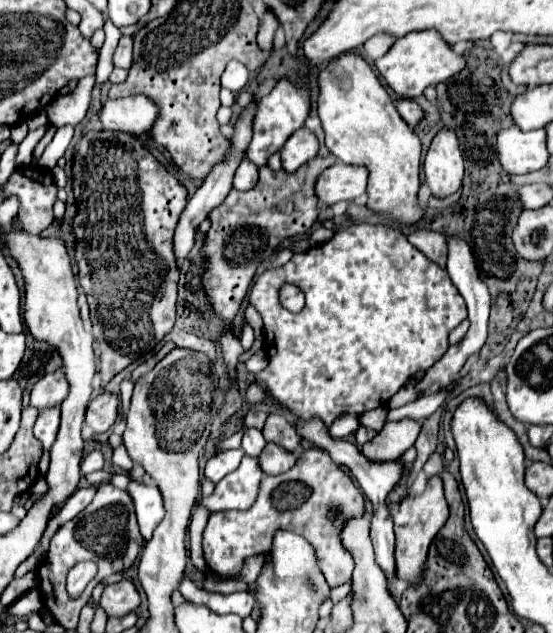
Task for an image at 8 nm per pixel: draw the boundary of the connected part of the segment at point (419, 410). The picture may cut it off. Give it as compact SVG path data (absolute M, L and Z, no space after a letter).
M440 390L438 394L430 394L428 398L418 398L414 402L408 402L404 404L402 408L394 408L394 410L388 410L388 416L386 416L386 422L400 422L404 418L410 418L410 420L416 420L423 424L424 420L436 412L438 406L444 404L444 400L448 398L448 390Z

